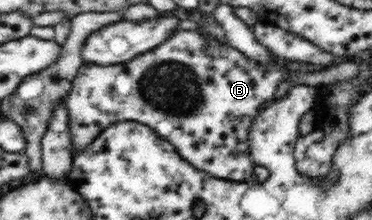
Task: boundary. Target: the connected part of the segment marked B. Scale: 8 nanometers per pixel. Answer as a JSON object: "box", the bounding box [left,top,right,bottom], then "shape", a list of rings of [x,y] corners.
{"box":[66,31,291,182],"shape":[[[176,31],[170,40],[164,44],[154,47],[152,51],[142,53],[138,57],[134,57],[132,61],[116,65],[96,65],[82,63],[76,71],[76,77],[72,81],[72,87],[67,95],[66,110],[68,110],[68,118],[70,118],[70,140],[72,140],[72,157],[74,157],[81,149],[84,149],[89,143],[94,141],[94,138],[106,127],[114,122],[121,121],[137,121],[138,123],[151,127],[161,138],[166,138],[168,142],[174,145],[178,150],[178,154],[186,161],[190,162],[194,168],[206,171],[212,176],[222,178],[228,181],[249,182],[253,178],[253,170],[255,168],[254,160],[250,156],[250,142],[248,142],[248,131],[252,121],[256,119],[261,112],[262,103],[270,101],[276,93],[278,84],[287,79],[288,73],[291,70],[282,68],[276,65],[262,65],[259,61],[248,59],[244,53],[238,51],[233,46],[220,44],[213,37],[207,40],[204,39],[198,32],[194,31]]]}

